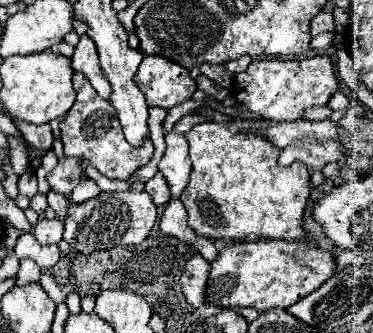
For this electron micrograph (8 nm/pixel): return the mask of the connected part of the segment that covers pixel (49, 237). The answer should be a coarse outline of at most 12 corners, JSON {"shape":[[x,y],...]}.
{"shape":[[42,218],[34,226],[40,244],[58,244],[64,224]]}

